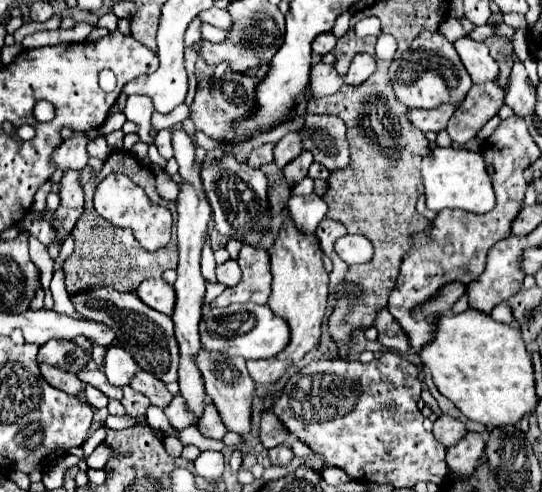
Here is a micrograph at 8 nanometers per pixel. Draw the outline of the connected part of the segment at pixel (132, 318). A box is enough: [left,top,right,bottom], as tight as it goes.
[72,287,180,383]

